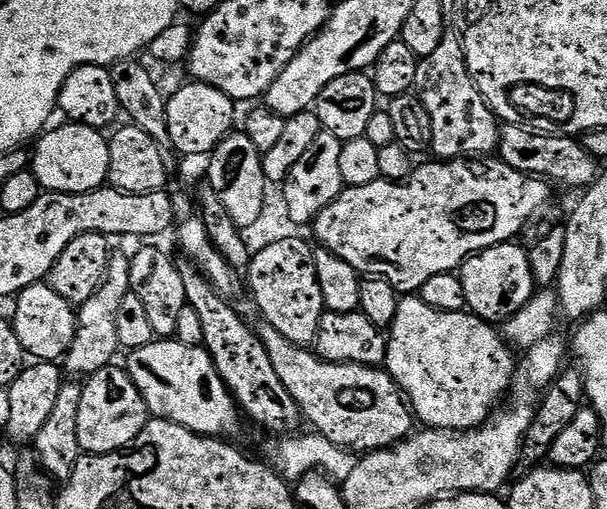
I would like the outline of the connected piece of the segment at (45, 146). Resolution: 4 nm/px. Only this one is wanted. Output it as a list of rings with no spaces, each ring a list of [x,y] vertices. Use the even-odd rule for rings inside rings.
[[[62,122],[59,128],[53,128],[39,135],[32,148],[32,171],[39,185],[48,192],[68,194],[84,194],[103,187],[110,175],[109,139],[97,128],[73,122]]]

